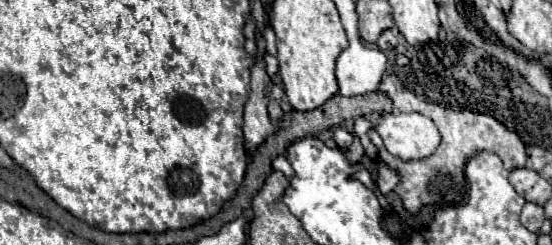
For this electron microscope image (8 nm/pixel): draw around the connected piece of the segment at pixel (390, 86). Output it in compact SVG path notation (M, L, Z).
M385 75L379 89L393 99L395 109L399 109L399 111L417 111L417 113L433 119L433 123L437 125L441 135L441 145L437 147L437 151L431 157L425 157L425 159L403 161L403 159L391 155L389 151L379 151L379 159L389 169L397 171L397 175L401 177L401 183L393 191L403 199L405 209L409 213L417 215L419 209L427 207L427 205L443 207L443 205L463 203L467 199L465 165L475 155L475 151L491 151L491 153L503 157L507 171L513 171L517 167L525 167L525 163L527 163L525 145L521 145L521 139L517 137L517 133L509 131L505 125L501 125L491 115L471 113L471 111L453 111L453 109L439 107L435 103L425 103L419 97L415 97L411 91L407 91L395 75Z

